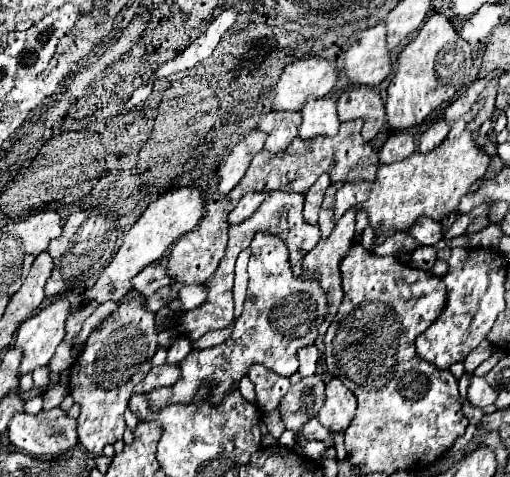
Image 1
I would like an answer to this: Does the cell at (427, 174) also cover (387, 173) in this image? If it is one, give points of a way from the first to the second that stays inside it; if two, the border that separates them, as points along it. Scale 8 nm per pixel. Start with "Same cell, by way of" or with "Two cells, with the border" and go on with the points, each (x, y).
Same cell, by way of (410, 184)

